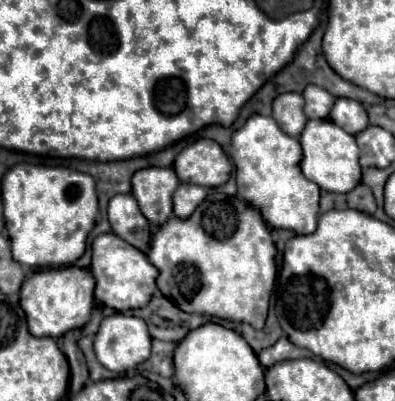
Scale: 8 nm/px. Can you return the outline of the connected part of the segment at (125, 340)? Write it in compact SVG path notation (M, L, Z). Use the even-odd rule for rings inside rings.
M113 314L103 318L99 332L95 334L95 354L97 354L97 360L107 370L113 370L119 374L145 362L151 354L151 336L147 330L147 322L143 318L125 316L125 314Z

